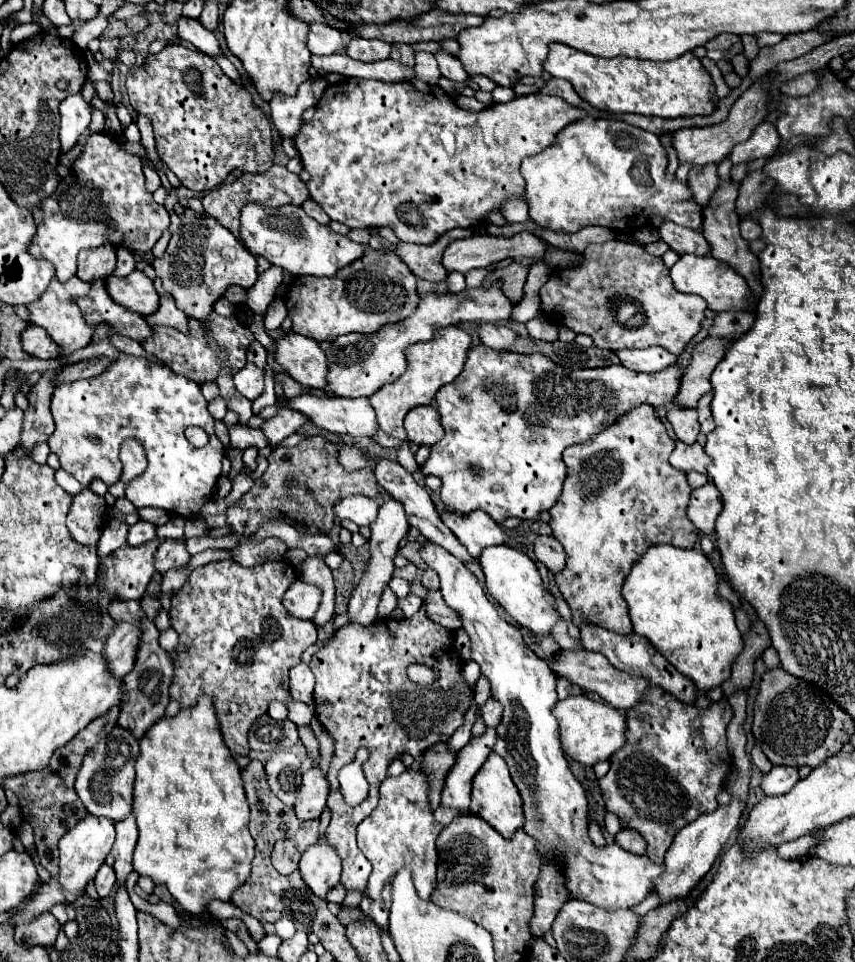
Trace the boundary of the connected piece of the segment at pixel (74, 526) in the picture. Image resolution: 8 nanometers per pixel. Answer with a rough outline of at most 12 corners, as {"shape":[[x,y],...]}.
{"shape":[[91,489],[73,497],[67,527],[75,541],[97,545],[107,515]]}

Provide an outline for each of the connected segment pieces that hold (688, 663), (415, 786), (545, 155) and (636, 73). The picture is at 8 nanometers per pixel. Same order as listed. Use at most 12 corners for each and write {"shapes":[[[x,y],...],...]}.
{"shapes":[[[653,545],[623,585],[637,635],[701,691],[743,649],[695,549]],[[429,775],[381,783],[357,827],[373,865],[361,911],[387,927],[391,879],[413,867],[421,899],[437,887]],[[579,119],[523,159],[529,217],[575,233],[643,215],[701,231],[657,135]],[[551,43],[543,69],[599,111],[711,115],[711,75]]]}

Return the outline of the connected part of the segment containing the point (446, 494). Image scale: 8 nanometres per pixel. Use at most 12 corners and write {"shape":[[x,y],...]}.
{"shape":[[471,347],[421,473],[451,513],[535,521],[565,447],[681,369]]}

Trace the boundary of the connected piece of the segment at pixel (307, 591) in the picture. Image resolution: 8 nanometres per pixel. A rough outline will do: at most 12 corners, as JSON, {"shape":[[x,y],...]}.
{"shape":[[295,581],[283,597],[287,611],[313,619],[321,589]]}

